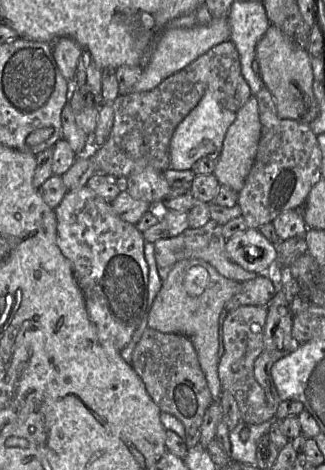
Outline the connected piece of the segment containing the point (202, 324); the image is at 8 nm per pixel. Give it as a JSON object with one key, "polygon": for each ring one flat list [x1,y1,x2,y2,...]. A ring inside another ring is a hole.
{"polygon":[[185,259,173,266,167,278,162,282,161,289,156,295,149,311,148,327,162,333,182,334,192,342,213,399,219,398,222,394,218,375,219,319,226,304,241,290,241,287,242,283,222,276,206,261,201,259]]}

